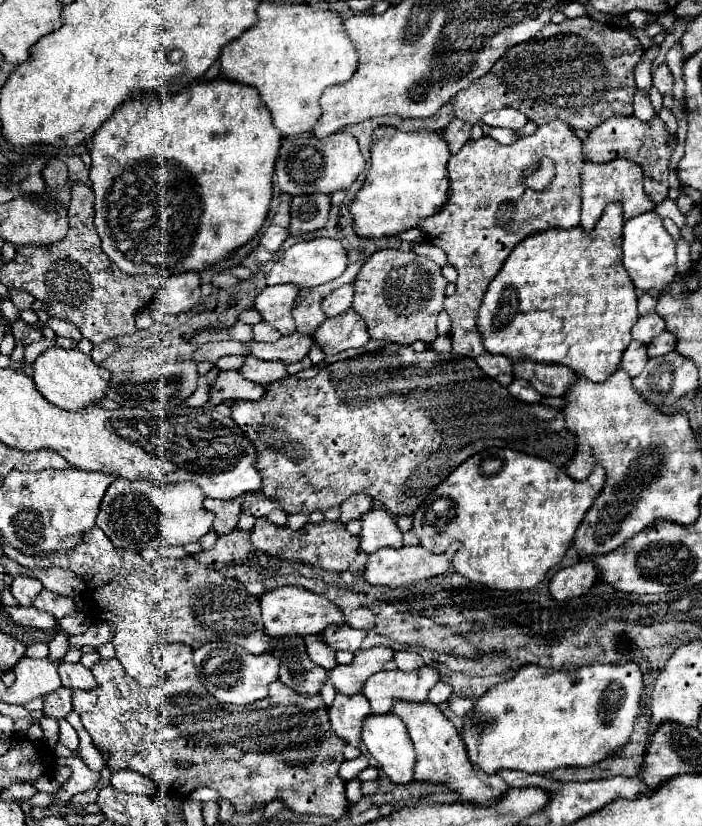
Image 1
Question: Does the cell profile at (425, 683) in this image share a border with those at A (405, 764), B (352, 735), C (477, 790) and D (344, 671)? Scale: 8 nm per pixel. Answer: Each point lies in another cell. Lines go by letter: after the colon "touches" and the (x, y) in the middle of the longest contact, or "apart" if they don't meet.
A: touches (380, 714)
B: touches (367, 700)
C: touches (406, 700)
D: touches (369, 676)

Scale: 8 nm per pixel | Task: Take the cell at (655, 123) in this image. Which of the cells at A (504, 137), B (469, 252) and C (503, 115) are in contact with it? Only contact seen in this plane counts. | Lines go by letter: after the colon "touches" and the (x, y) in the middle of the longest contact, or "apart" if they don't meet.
A: apart
B: touches (581, 151)
C: apart

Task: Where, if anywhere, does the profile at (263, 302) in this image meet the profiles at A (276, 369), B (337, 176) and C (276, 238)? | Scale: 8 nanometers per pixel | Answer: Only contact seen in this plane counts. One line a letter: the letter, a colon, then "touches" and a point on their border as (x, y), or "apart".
A: apart
B: apart
C: apart

